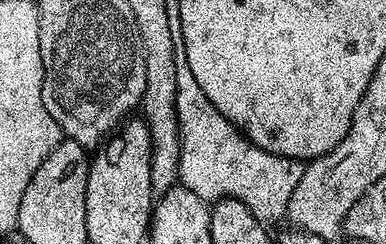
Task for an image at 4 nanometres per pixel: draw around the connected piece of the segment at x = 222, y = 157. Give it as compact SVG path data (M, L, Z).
M183 48L177 49L174 64L178 68L178 128L180 129L179 185L190 188L203 202L215 204L221 198L242 200L259 222L273 224L288 213L290 196L298 188L305 168L303 161L274 156L258 148L210 100L194 80Z

